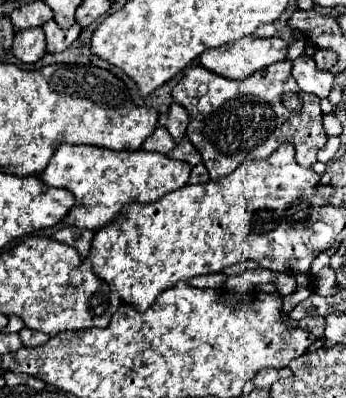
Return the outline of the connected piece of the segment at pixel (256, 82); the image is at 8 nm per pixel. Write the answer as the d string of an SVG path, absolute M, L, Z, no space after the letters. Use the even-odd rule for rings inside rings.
M285 59L257 71L247 81L225 79L201 65L189 67L183 79L173 89L173 101L183 105L189 113L187 137L201 153L211 179L229 175L239 163L253 159L267 159L281 143L291 143L297 151L297 163L311 167L317 161L317 151L325 145L323 113L315 95L303 93L293 75L293 61ZM295 91L303 97L303 111L293 113L281 103L281 93Z

